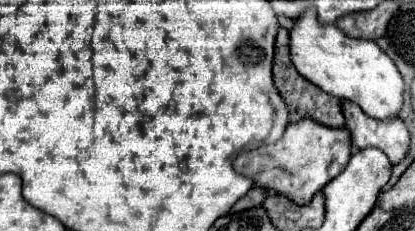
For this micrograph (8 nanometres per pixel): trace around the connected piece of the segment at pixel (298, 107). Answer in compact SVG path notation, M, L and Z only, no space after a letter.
M285 28L277 30L277 38L275 38L275 58L273 58L273 80L275 80L275 88L279 90L279 94L283 96L287 108L289 108L289 120L291 122L299 122L303 118L313 118L315 122L327 126L327 128L341 128L345 126L345 118L341 112L341 100L323 92L321 88L317 88L315 84L311 84L309 80L305 80L295 66L289 60L289 32Z

